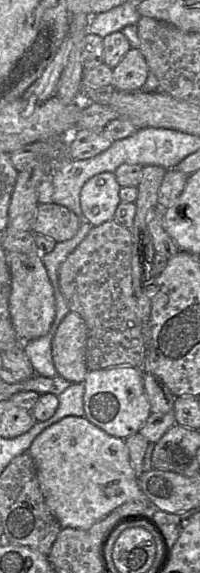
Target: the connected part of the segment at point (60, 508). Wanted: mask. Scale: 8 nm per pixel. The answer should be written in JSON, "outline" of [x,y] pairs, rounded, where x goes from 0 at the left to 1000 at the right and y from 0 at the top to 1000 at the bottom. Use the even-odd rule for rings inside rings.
{"outline":[[[335,726],[230,747],[140,784],[235,883],[310,921],[435,923],[640,874],[735,876],[655,812],[625,766],[555,761],[425,726]]]}

